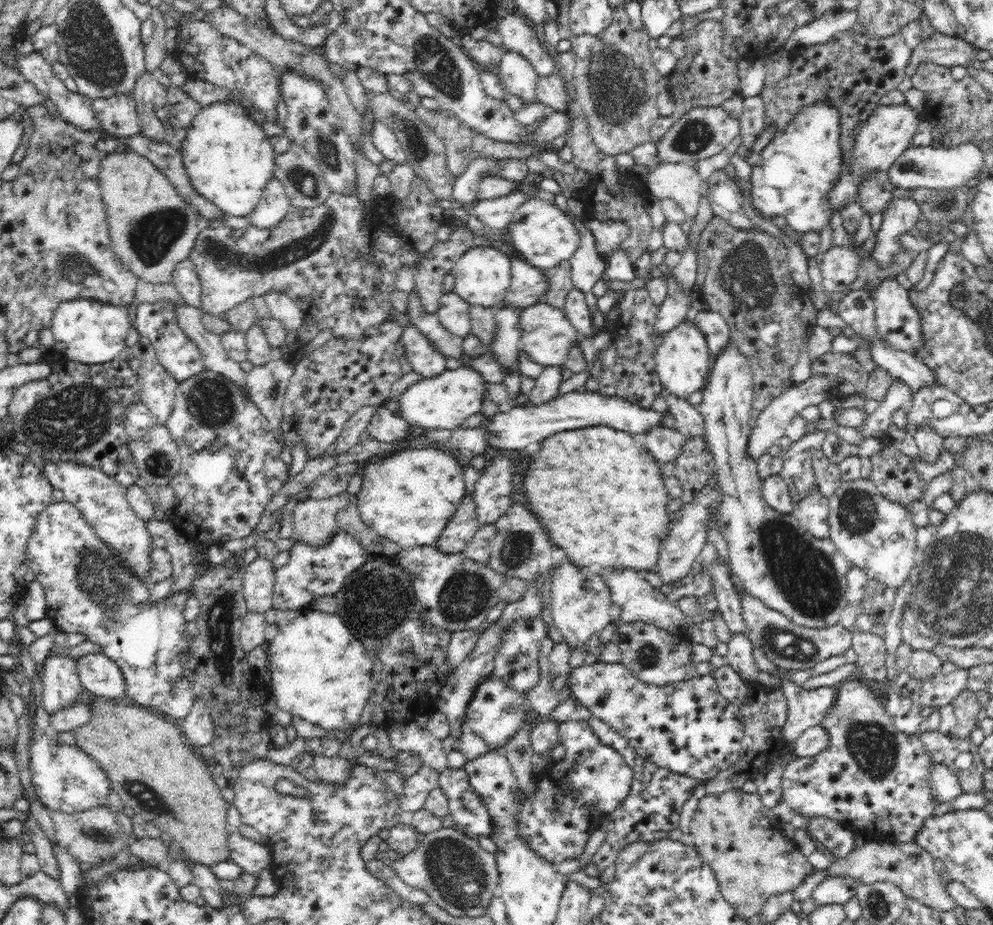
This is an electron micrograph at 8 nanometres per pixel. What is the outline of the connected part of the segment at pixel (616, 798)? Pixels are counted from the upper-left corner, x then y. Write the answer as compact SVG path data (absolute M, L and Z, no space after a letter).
M585 721L562 722L559 724L559 741L566 747L566 756L558 763L548 767L548 776L536 777L534 781L541 785L536 794L521 804L519 814L519 833L530 844L538 856L558 865L567 858L576 858L583 853L588 836L600 822L629 795L633 782L633 771L623 757L608 745L604 745Z

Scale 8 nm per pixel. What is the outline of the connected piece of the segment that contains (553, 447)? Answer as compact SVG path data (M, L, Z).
M600 425L588 428L581 428L571 431L557 432L543 440L535 455L531 457L530 468L526 474L523 485L526 486L524 494L525 504L532 508L533 514L541 522L545 528L549 539L554 545L562 548L565 552L566 558L570 563L578 567L588 567L600 572L613 571L616 569L632 569L639 573L654 572L657 560L659 557L660 547L663 540L670 534L670 526L674 518L674 512L668 510L668 501L671 497L664 485L663 475L660 468L656 465L657 461L654 457L644 449L640 439L628 433L616 431L608 426Z

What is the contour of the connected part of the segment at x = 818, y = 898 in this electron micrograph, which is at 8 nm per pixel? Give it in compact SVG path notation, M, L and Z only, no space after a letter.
M824 876L821 883L812 891L812 898L817 905L846 904L857 894L859 883L844 876Z

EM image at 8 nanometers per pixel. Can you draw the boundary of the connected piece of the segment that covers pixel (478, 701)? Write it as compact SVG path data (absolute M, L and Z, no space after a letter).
M491 673L474 688L474 694L466 710L464 727L468 732L486 741L490 749L498 752L500 746L505 745L519 732L525 720L526 710L529 708L524 694L514 690L499 676Z

